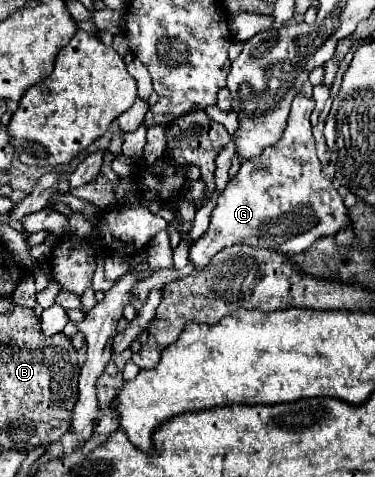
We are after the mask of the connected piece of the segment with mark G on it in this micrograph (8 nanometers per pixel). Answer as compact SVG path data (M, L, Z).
M298 93L292 101L288 125L282 133L282 139L270 145L268 149L264 149L262 155L246 159L240 171L228 181L224 191L218 195L216 207L212 209L208 231L190 245L188 257L196 269L202 269L218 251L236 243L246 243L250 247L260 247L260 249L272 249L282 255L294 255L306 251L318 237L336 235L338 231L348 227L348 215L346 215L348 211L342 203L340 193L336 191L330 179L322 177L322 167L316 155L310 123L312 109L314 109L314 99L308 99L302 93Z

